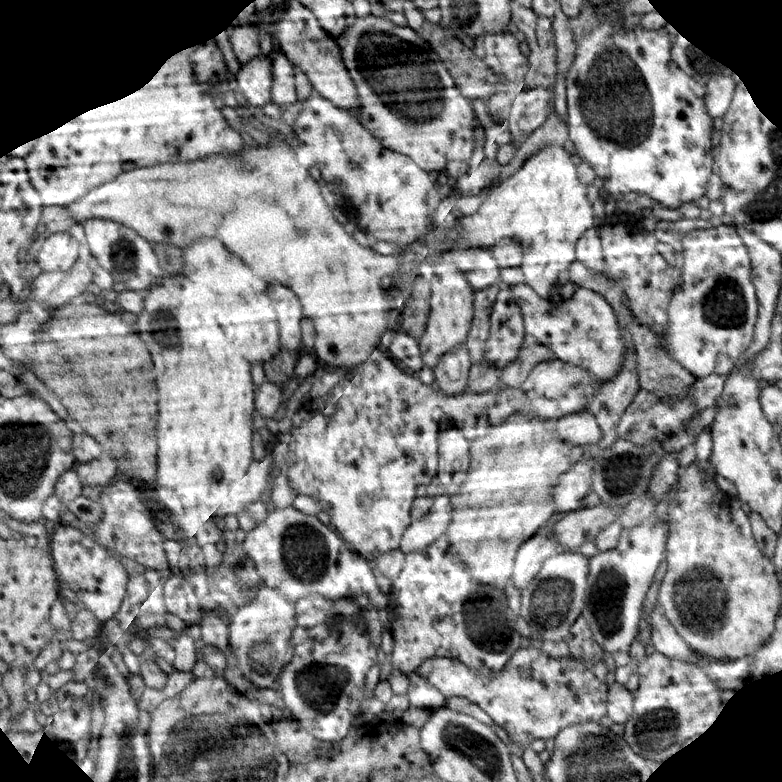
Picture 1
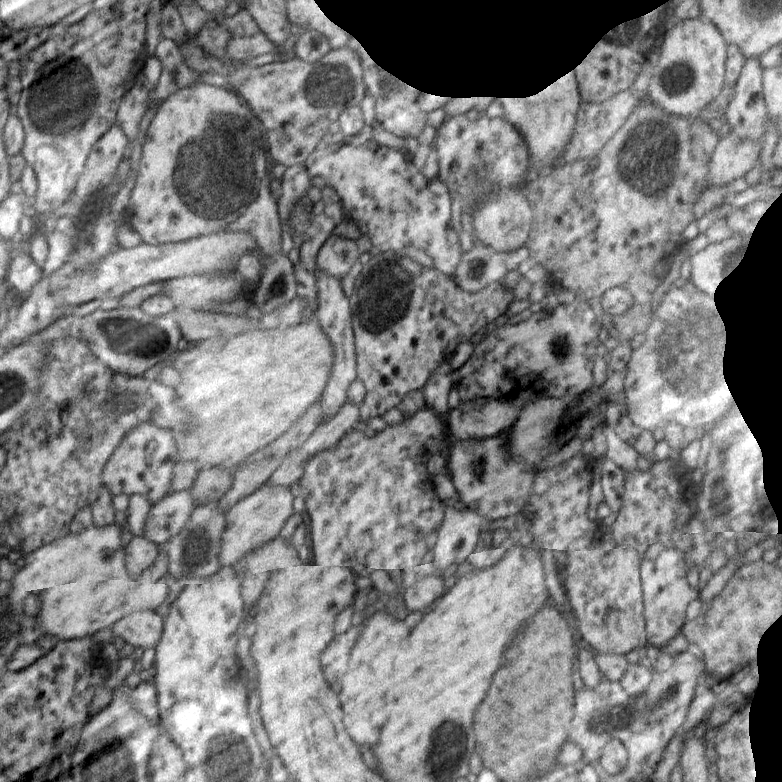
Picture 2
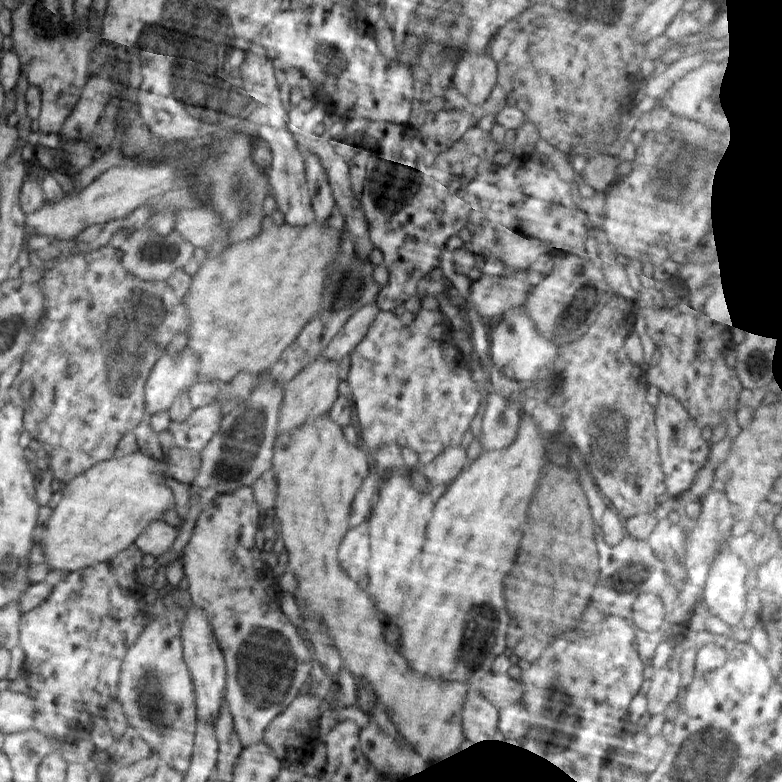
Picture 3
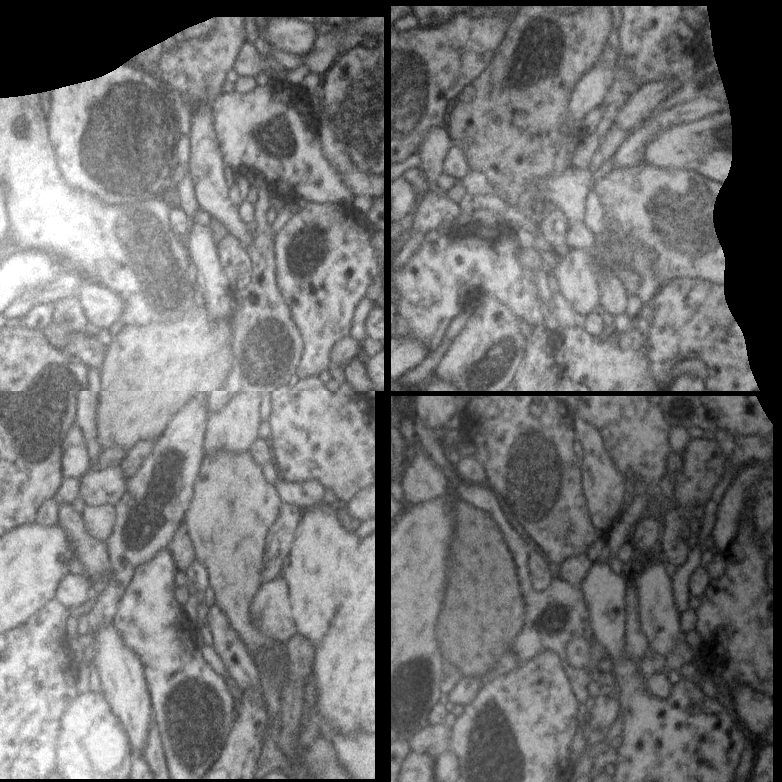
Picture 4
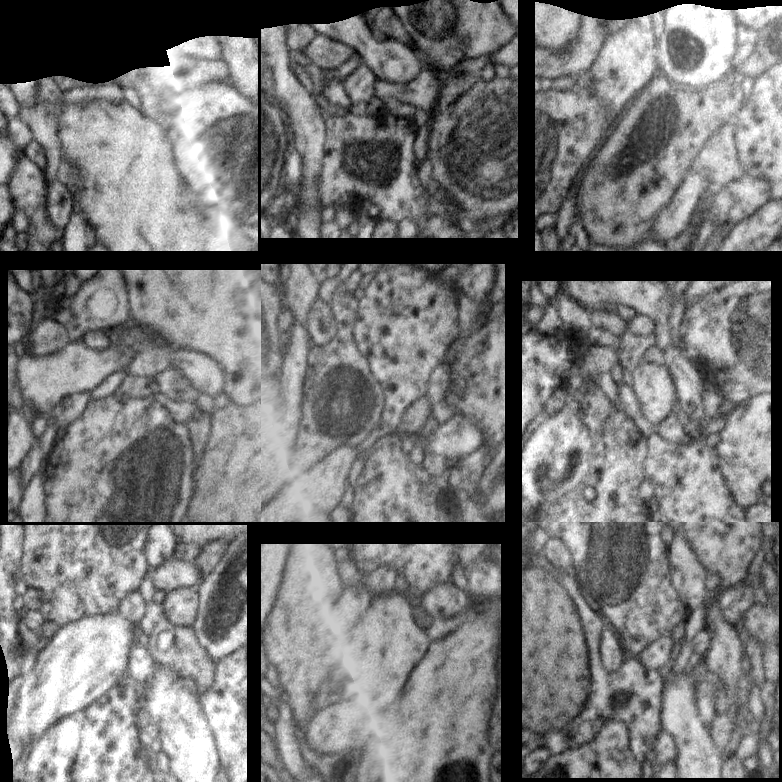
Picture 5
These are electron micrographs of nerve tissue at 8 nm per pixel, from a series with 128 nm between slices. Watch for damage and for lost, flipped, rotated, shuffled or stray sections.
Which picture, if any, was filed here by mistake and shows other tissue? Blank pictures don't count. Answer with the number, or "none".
none

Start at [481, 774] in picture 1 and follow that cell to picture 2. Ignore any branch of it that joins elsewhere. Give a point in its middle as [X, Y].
[506, 221]

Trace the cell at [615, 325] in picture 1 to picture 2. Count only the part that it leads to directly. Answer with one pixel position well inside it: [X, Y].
[143, 463]

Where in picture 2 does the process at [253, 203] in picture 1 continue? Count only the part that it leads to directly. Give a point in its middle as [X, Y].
[296, 617]

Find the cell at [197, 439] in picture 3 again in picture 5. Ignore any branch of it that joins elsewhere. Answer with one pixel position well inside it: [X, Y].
[174, 574]

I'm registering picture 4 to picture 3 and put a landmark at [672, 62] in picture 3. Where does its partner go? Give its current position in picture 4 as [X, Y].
[629, 116]

